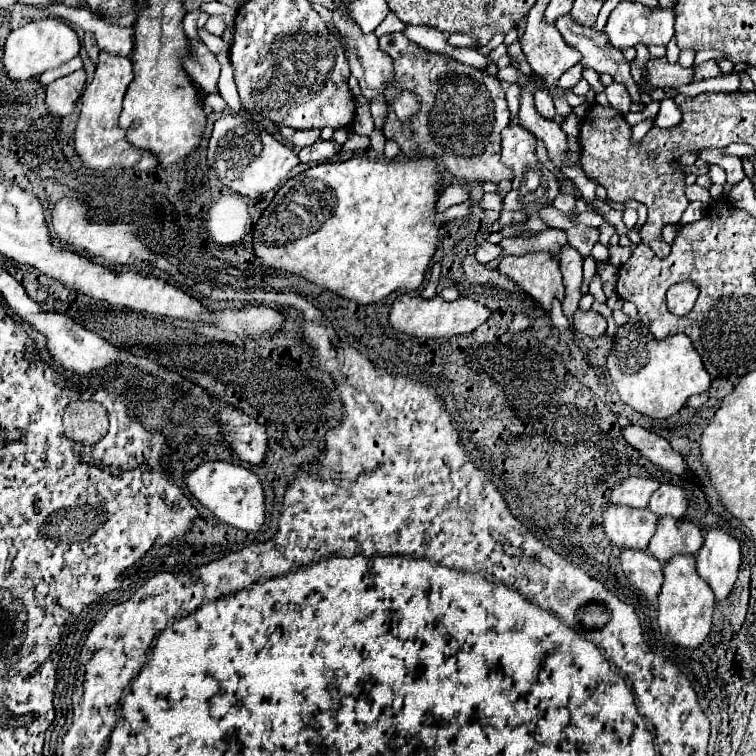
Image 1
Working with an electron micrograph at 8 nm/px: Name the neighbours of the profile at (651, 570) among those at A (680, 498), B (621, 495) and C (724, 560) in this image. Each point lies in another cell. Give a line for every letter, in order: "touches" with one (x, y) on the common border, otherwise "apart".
A: apart
B: apart
C: apart

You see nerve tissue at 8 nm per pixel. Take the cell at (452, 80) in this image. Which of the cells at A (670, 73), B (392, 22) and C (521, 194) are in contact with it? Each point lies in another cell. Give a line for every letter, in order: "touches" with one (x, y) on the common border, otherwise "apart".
A: apart
B: touches (391, 32)
C: touches (501, 152)

